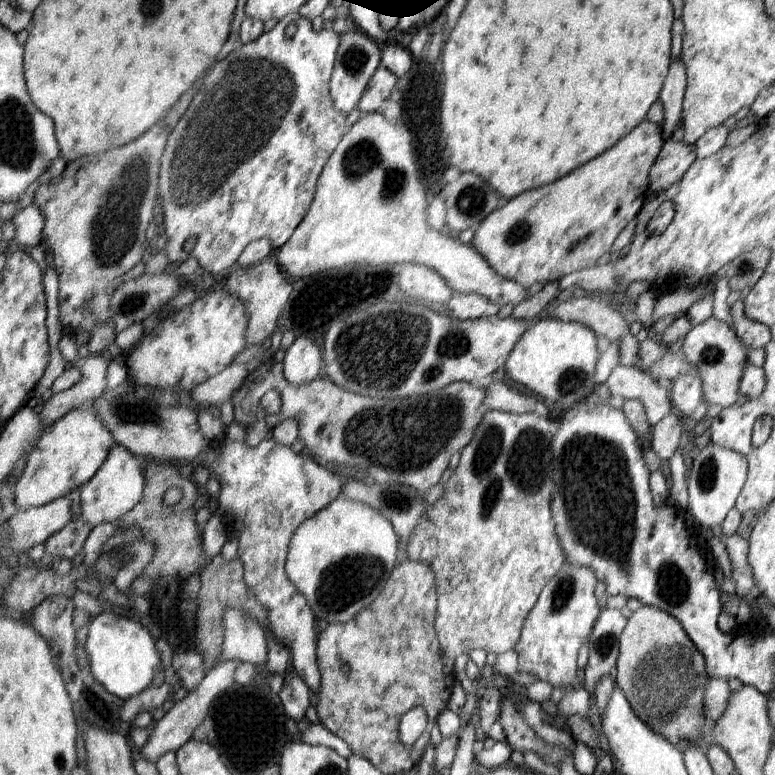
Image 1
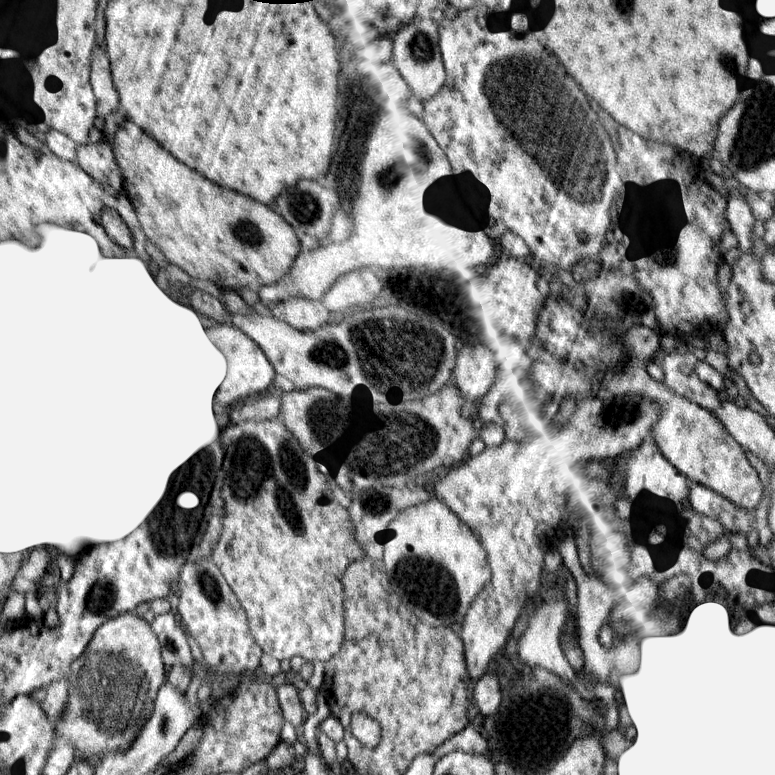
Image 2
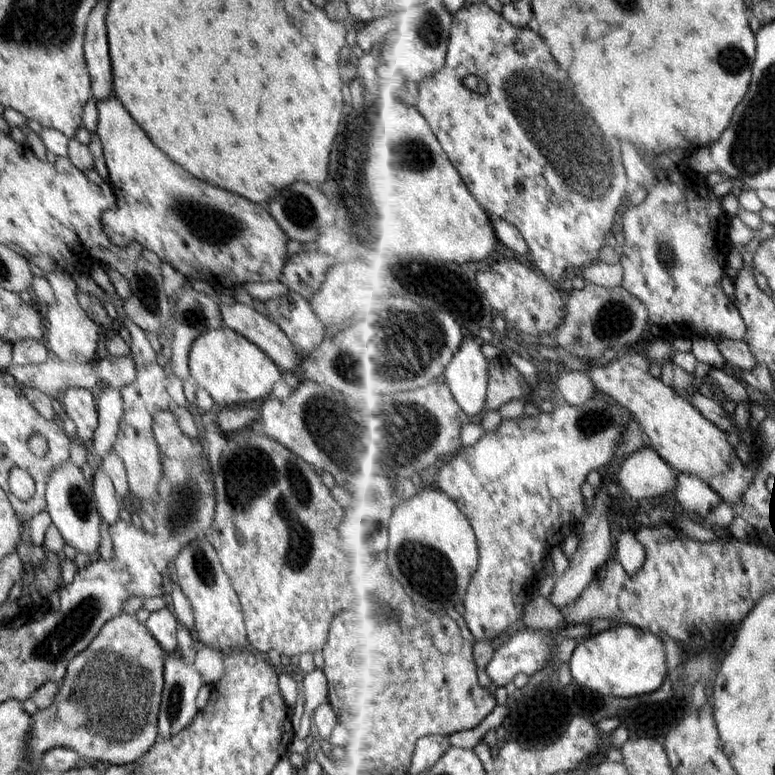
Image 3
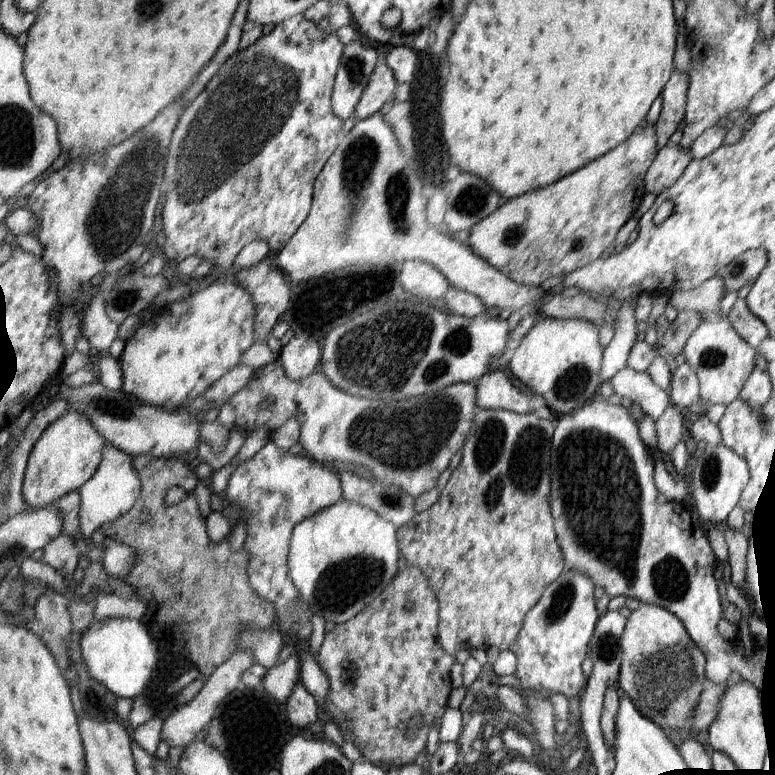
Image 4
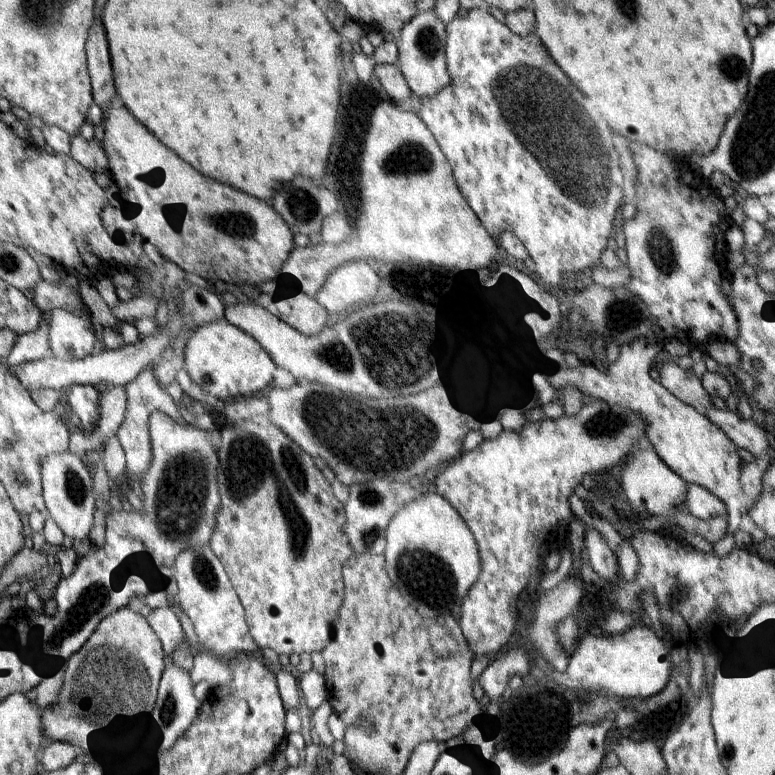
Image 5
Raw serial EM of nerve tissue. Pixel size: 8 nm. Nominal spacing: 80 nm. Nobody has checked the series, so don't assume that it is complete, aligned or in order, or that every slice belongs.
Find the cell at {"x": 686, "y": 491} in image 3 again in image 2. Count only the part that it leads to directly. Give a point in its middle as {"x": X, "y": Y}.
{"x": 708, "y": 503}

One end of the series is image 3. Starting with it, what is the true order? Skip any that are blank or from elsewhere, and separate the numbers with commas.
3, 5, 2, 1, 4

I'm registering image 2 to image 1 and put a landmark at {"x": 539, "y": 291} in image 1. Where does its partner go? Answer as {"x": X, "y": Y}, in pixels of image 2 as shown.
{"x": 237, "y": 296}

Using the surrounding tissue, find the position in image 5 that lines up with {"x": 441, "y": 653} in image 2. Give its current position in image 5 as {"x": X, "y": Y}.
{"x": 439, "y": 648}

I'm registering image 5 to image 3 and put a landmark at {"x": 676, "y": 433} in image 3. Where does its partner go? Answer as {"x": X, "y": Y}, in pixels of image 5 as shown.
{"x": 676, "y": 438}

